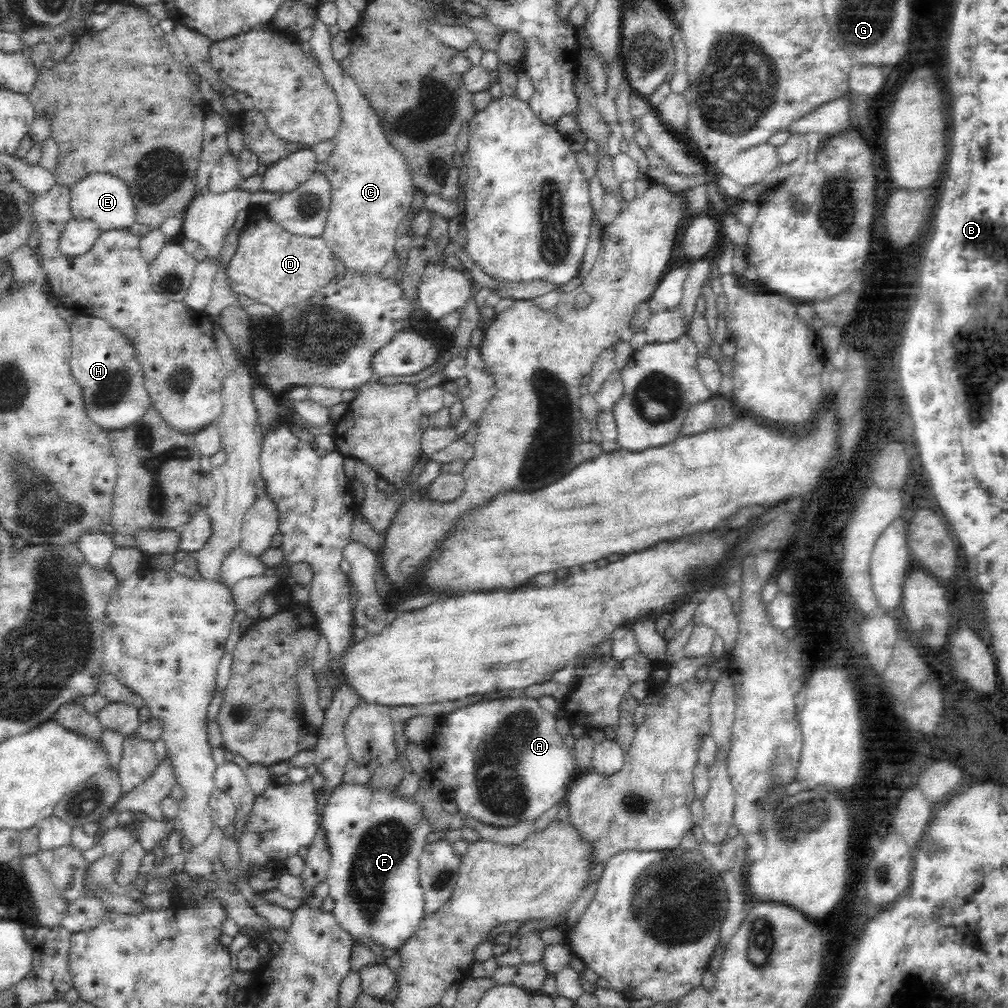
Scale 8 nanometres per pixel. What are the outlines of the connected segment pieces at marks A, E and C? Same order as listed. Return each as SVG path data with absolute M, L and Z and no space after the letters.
M501 698L500 700L482 700L482 702L474 702L474 704L468 704L462 708L458 708L449 714L440 715L436 718L434 724L434 730L432 730L432 736L424 740L424 750L428 752L430 756L430 768L428 775L435 777L441 776L447 781L446 798L454 800L457 804L457 808L464 813L474 817L477 820L482 821L484 824L493 826L509 826L518 823L521 820L535 820L541 814L544 814L551 806L554 806L556 802L565 800L567 796L568 785L580 772L575 759L570 755L570 749L566 747L566 743L562 741L563 737L556 731L557 717L553 712L544 710L538 699L526 699L526 698Z
M91 172L68 185L69 208L71 219L91 220L102 230L112 230L112 228L129 228L134 222L134 204L130 197L130 191L122 180L115 176Z
M316 12L309 29L311 37L308 40L312 54L318 60L320 71L335 93L340 118L339 130L331 139L333 142L332 153L324 160L323 173L330 183L331 202L324 230L319 237L342 260L344 266L357 268L364 272L376 272L384 267L394 252L394 243L397 239L396 228L402 224L402 220L409 213L412 190L414 190L415 184L408 173L408 167L402 153L390 145L384 133L381 119L372 109L371 103L364 97L359 85L341 68L341 61L334 58L328 27L327 22L322 20L322 17L318 16Z

